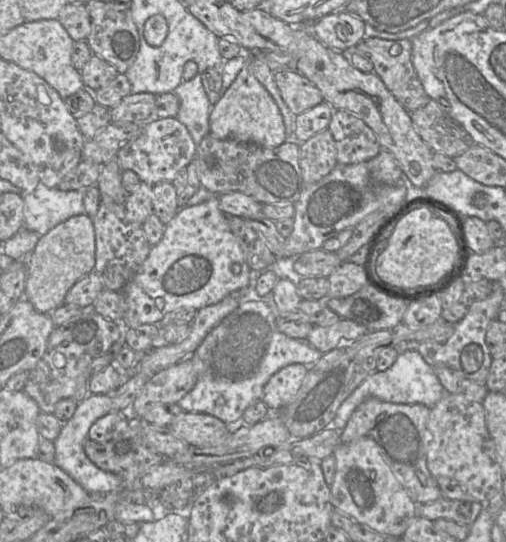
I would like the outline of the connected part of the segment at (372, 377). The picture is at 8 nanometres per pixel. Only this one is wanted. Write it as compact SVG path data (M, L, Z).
M403 341L394 346L398 357L393 365L385 371L371 373L340 405L331 422L333 428L343 430L354 410L364 400L376 397L382 401L396 404L421 403L432 408L447 392L438 380L433 366L429 365L417 351L420 342Z

